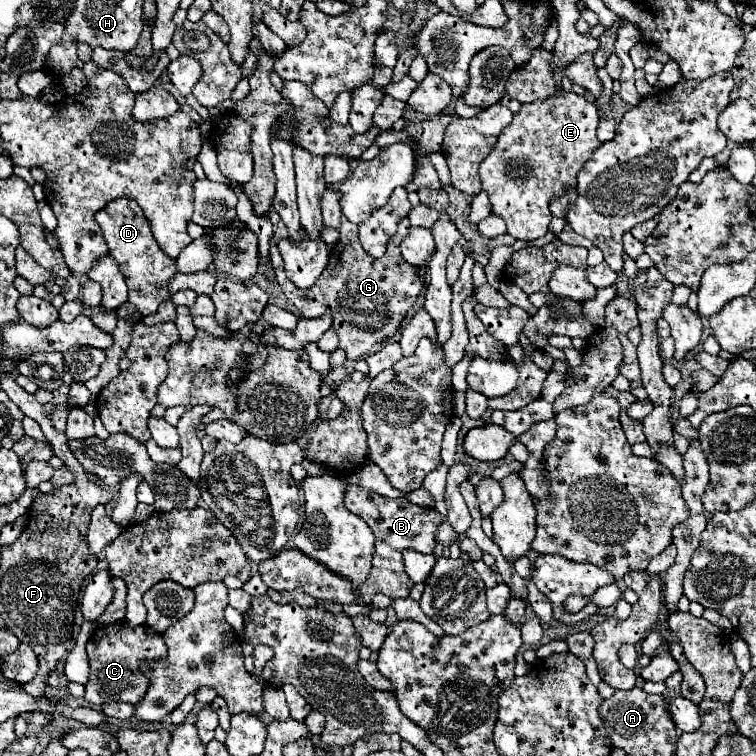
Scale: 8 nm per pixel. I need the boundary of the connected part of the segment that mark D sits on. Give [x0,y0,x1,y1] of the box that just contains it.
[95,199,177,317]

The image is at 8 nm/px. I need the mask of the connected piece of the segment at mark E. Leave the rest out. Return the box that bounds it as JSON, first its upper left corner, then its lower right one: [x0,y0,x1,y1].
[479,87,601,241]

